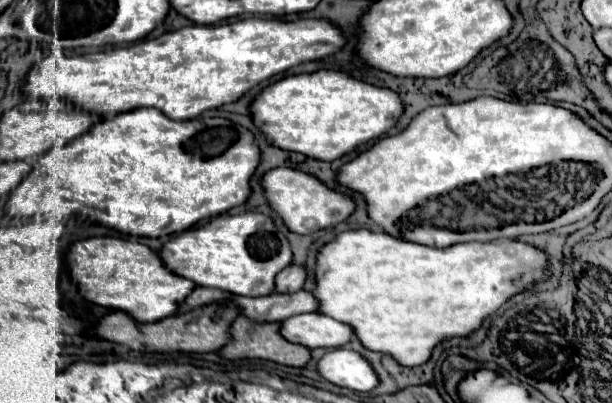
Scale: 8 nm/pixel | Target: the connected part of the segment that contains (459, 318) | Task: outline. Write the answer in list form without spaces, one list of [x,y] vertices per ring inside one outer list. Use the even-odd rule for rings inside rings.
[[[348,230],[348,232],[340,232],[334,240],[330,240],[328,244],[324,244],[318,254],[316,254],[316,286],[312,290],[312,296],[318,300],[318,314],[330,316],[338,322],[348,324],[356,338],[360,340],[360,344],[372,352],[380,352],[380,354],[388,354],[390,358],[394,358],[400,366],[420,366],[430,358],[432,348],[448,338],[448,336],[468,336],[470,332],[474,332],[482,320],[490,314],[494,314],[508,298],[512,298],[516,292],[524,290],[526,286],[530,286],[530,282],[542,280],[546,272],[542,272],[542,268],[546,266],[546,254],[530,244],[524,242],[514,242],[514,240],[498,240],[498,242],[466,242],[466,244],[454,244],[450,248],[426,248],[420,244],[410,244],[404,240],[394,240],[392,236],[386,234],[374,234],[370,230]]]

